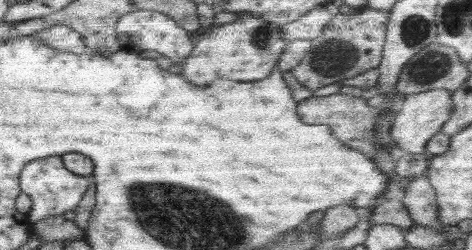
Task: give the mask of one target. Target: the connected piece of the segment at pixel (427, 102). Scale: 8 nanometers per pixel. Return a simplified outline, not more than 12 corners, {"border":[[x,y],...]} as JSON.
{"border":[[448,89],[406,94],[390,139],[402,153],[426,153],[452,109]]}

